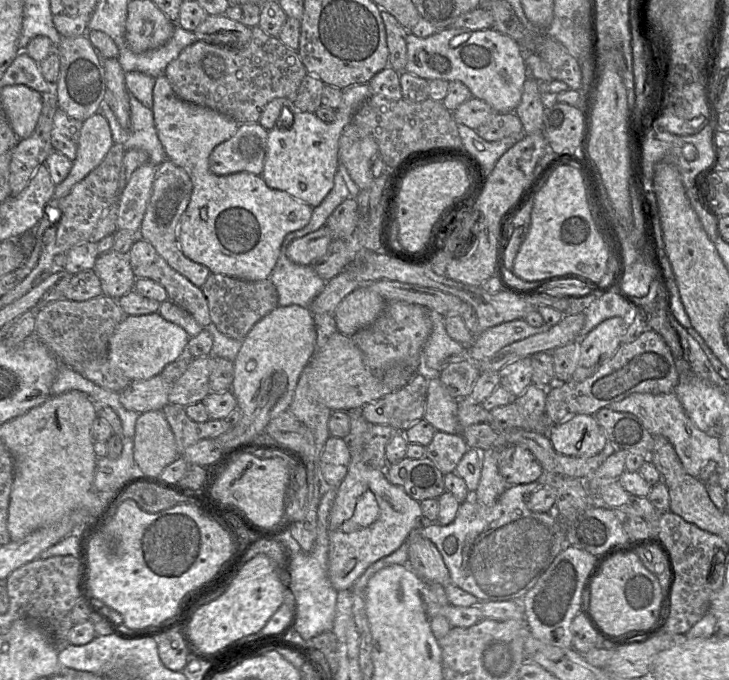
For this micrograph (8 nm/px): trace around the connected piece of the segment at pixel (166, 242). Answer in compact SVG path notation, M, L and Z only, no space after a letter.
M169 159L156 166L152 193L139 229L139 239L149 242L168 265L186 277L197 287L202 287L211 271L204 265L187 258L178 245L177 231L179 221L188 207L193 184L187 172Z

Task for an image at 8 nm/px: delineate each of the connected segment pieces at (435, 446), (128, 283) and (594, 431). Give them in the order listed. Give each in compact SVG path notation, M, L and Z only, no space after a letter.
M436 431L432 441L426 446L426 458L430 459L443 473L454 472L468 445L459 434Z
M111 250L99 255L93 271L100 279L103 295L105 296L118 300L134 290L137 278L132 271L128 254Z
M577 414L553 425L547 436L557 453L591 457L603 450L607 438L594 415Z

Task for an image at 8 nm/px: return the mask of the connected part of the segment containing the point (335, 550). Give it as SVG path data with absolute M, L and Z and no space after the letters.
M359 411L345 412L350 415L350 433L343 439L348 442L351 461L346 477L337 487L328 523L327 574L337 591L351 589L367 567L398 549L412 530L433 523L424 517L420 502L387 479L385 469L374 469L363 461L364 443L372 424Z

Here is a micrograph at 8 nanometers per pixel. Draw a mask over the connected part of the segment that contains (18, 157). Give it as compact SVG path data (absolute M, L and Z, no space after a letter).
M55 86L54 91L42 94L43 104L38 122L32 134L25 138L19 139L18 144L11 151L9 184L11 196L20 194L29 183L31 177L37 168L44 164L46 158L53 151L51 144L51 132L53 128L53 117L58 109L56 103Z

